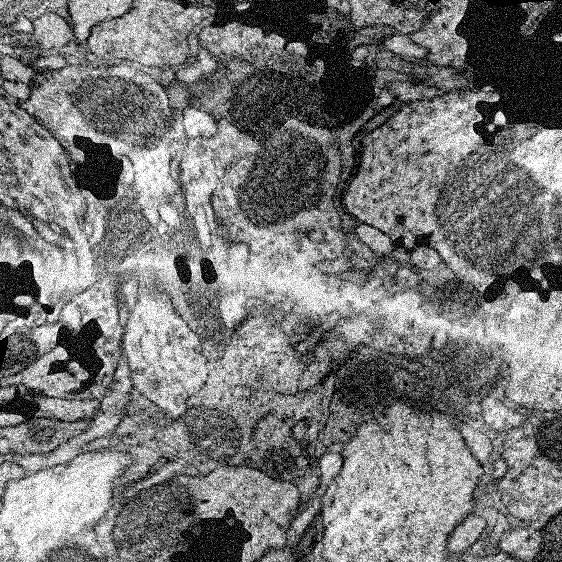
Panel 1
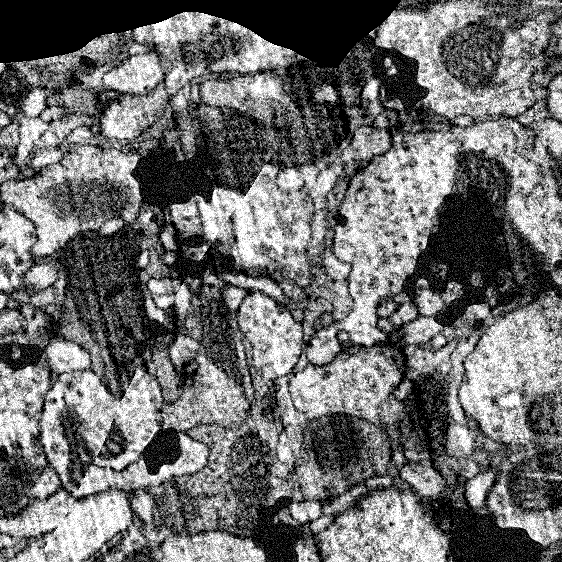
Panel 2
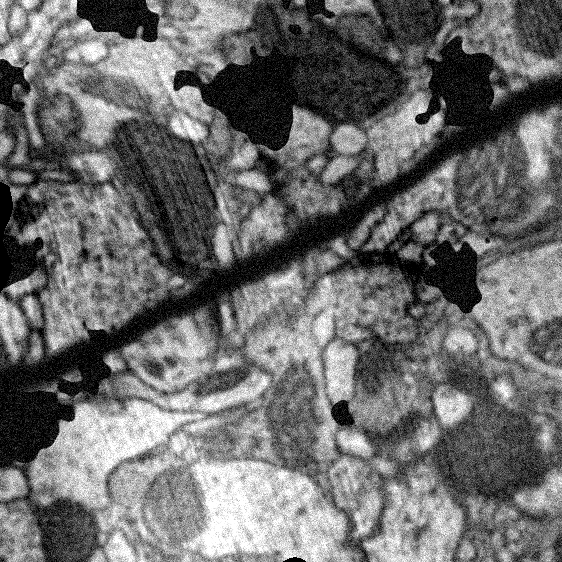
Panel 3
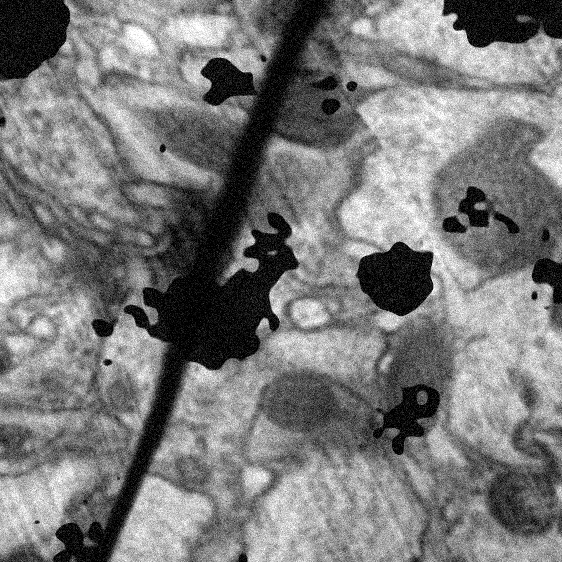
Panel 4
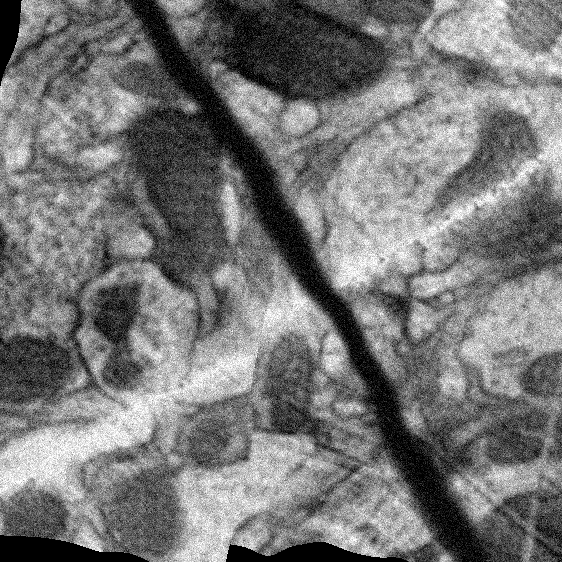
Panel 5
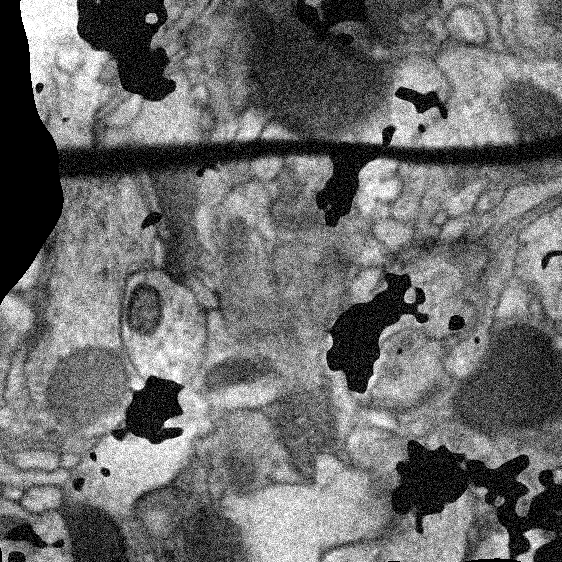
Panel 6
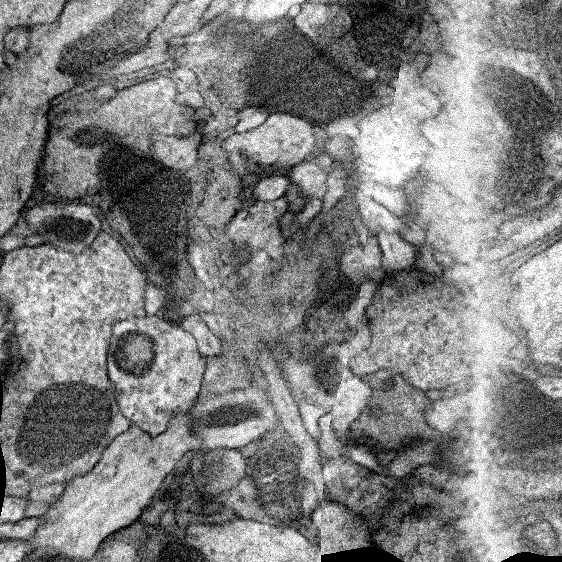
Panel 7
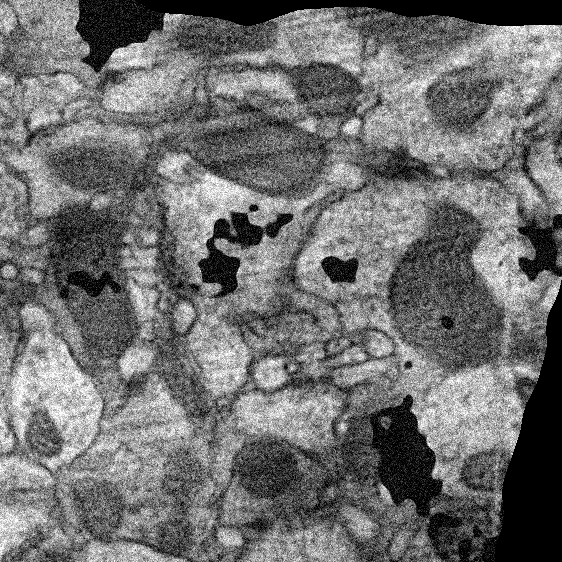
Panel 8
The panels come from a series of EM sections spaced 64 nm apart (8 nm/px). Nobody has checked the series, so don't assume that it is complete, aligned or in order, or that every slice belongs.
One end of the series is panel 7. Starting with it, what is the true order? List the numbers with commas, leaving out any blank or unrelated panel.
7, 6, 3, 5, 2, 8, 4, 1

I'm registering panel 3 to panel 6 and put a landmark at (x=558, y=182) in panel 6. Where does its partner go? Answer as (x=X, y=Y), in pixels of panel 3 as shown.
(x=517, y=226)

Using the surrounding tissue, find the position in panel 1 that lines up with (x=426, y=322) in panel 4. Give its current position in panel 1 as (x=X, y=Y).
(x=442, y=293)

